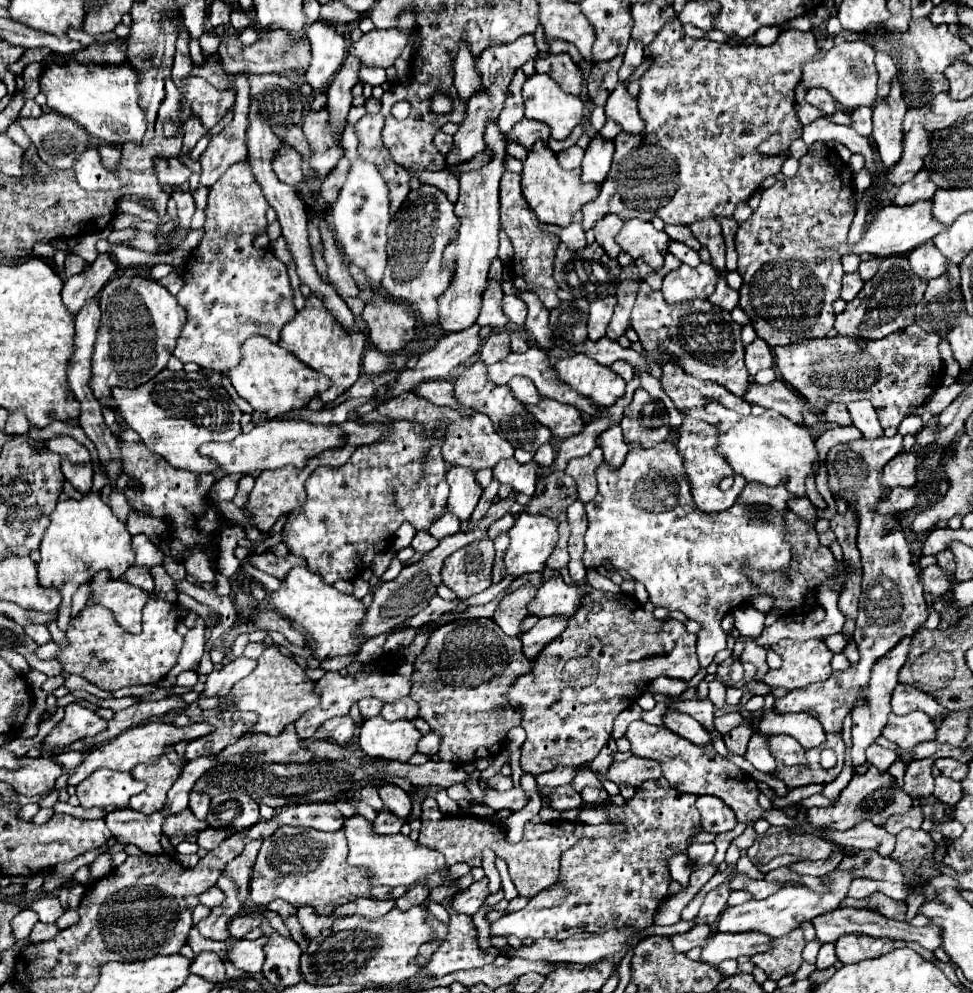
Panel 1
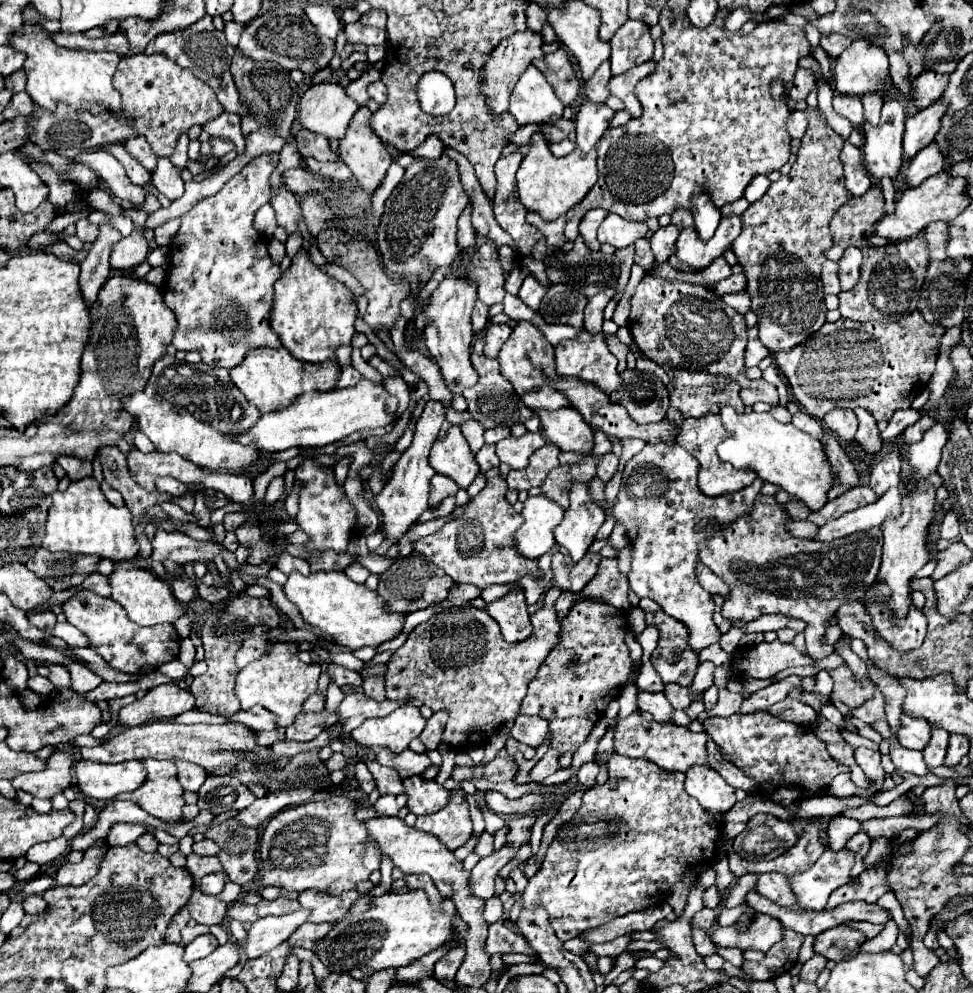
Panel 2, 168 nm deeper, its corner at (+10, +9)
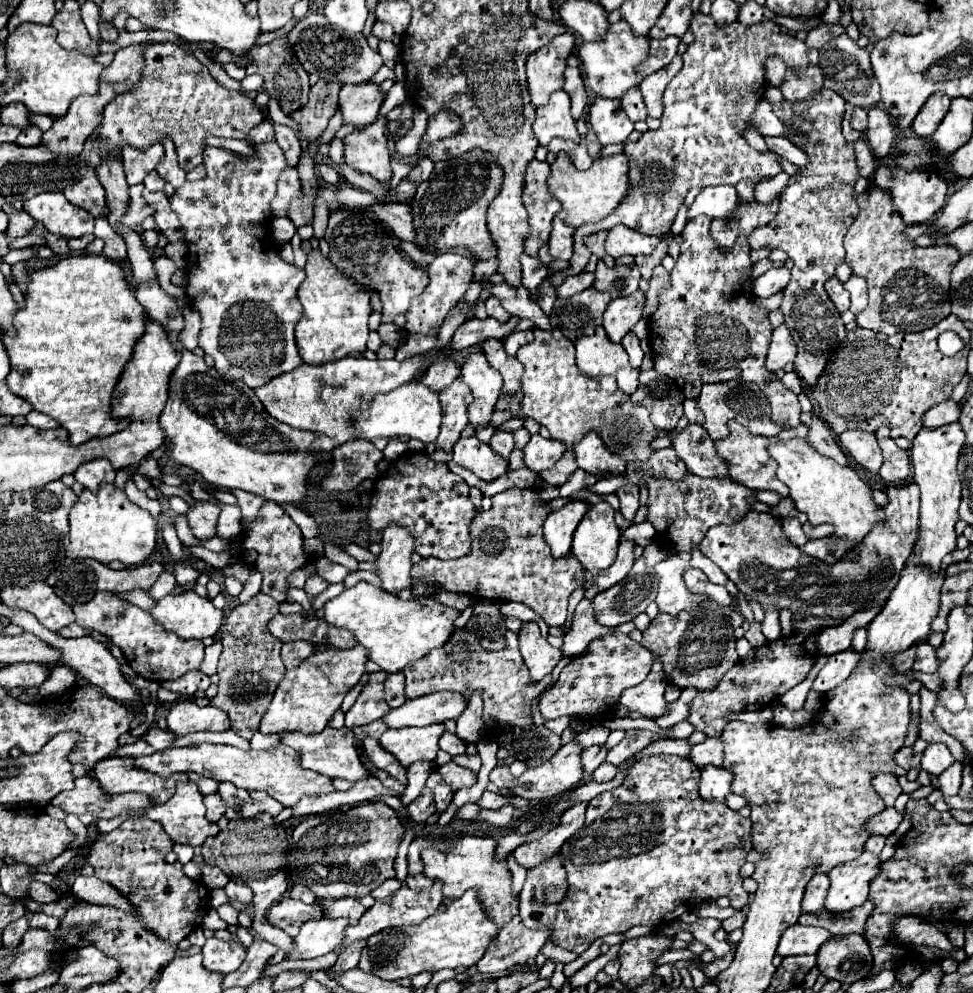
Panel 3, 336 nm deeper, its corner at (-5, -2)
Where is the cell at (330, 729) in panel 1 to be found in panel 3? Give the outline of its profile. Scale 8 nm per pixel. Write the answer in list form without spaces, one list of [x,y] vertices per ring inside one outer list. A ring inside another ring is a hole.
[[[435,692],[407,700],[403,706],[389,710],[383,720],[389,724],[389,728],[431,726],[445,720],[457,720],[465,708],[467,698],[461,692]]]

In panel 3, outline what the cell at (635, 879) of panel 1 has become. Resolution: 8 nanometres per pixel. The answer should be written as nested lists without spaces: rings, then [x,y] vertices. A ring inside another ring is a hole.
[[[661,754],[637,760],[619,788],[603,792],[589,802],[583,828],[575,832],[561,850],[567,880],[573,890],[557,908],[551,940],[577,954],[585,952],[593,940],[613,932],[621,934],[639,924],[663,926],[679,918],[681,908],[691,908],[705,900],[727,896],[735,910],[745,908],[749,902],[739,870],[745,864],[745,856],[751,852],[751,822],[723,802],[701,798],[697,790],[697,766],[683,756]]]

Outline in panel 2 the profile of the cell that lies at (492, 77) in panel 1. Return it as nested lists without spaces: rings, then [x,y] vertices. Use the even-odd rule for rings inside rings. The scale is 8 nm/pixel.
[[[524,31],[524,33],[514,33],[510,35],[508,39],[504,39],[496,49],[492,49],[488,53],[488,59],[484,63],[484,69],[482,69],[482,83],[480,83],[480,93],[486,101],[486,105],[490,107],[490,111],[494,115],[502,115],[504,111],[508,111],[508,97],[510,97],[510,91],[514,89],[514,81],[520,73],[524,73],[524,69],[538,57],[542,57],[542,39],[538,33],[532,33],[532,31]]]

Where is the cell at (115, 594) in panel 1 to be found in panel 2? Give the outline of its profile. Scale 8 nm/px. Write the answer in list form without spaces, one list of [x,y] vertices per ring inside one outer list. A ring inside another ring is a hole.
[[[118,561],[114,563],[114,573],[108,577],[112,595],[110,599],[120,603],[130,621],[138,625],[158,625],[158,623],[174,623],[186,609],[172,597],[172,589],[158,579],[152,571],[138,567],[134,561]]]

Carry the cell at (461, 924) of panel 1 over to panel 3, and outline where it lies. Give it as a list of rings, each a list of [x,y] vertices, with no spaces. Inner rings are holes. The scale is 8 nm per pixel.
[[[407,874],[405,882],[407,882],[407,886],[409,886],[411,890],[427,890],[427,888],[431,888],[431,884],[433,884],[425,874]]]

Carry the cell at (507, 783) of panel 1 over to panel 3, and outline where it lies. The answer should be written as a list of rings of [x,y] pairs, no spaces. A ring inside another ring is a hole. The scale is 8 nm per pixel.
[[[565,744],[551,760],[547,760],[547,764],[541,764],[539,768],[527,768],[521,778],[517,778],[517,788],[513,794],[531,802],[539,802],[573,790],[585,776],[581,752],[581,744]]]

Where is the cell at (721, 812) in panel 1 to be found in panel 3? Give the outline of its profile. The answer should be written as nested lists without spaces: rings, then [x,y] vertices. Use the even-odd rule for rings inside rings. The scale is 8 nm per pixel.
[[[707,764],[701,768],[701,780],[699,780],[699,794],[705,800],[719,800],[725,802],[725,796],[731,792],[731,772],[725,768],[717,768],[713,764]]]

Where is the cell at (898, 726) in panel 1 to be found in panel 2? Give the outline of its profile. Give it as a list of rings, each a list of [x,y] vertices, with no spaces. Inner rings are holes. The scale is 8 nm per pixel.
[[[902,713],[896,737],[902,747],[922,751],[930,737],[930,723],[924,721],[922,717],[910,717],[910,715]]]

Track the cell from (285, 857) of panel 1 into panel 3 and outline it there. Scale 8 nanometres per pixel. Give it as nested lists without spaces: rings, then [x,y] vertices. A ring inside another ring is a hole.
[[[367,802],[367,804],[355,804],[347,810],[341,810],[341,814],[323,814],[323,816],[307,816],[301,820],[301,824],[293,832],[291,840],[291,852],[289,852],[289,872],[291,872],[291,884],[301,882],[313,890],[313,894],[319,900],[327,898],[361,898],[375,890],[381,882],[387,878],[395,878],[393,860],[397,856],[397,848],[403,840],[405,824],[401,816],[389,808],[385,802]]]

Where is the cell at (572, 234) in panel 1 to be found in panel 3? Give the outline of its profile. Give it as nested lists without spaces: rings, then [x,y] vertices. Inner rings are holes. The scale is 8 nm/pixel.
[[[557,214],[553,220],[553,232],[549,236],[549,254],[557,260],[571,260],[573,254],[573,232],[575,228],[565,224]]]

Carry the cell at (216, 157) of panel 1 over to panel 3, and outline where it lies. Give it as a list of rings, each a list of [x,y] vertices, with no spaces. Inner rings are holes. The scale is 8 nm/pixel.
[[[263,120],[263,124],[255,126],[255,128],[251,130],[251,136],[249,136],[249,138],[253,140],[253,144],[261,144],[261,142],[273,142],[273,140],[275,140],[275,130],[273,130],[271,120]]]

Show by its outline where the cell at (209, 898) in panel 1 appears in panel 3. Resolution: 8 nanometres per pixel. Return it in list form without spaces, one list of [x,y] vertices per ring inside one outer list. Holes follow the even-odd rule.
[[[235,880],[227,882],[225,892],[227,892],[229,900],[237,900],[237,902],[243,902],[243,904],[249,904],[253,900],[253,892],[245,884],[239,884]]]

